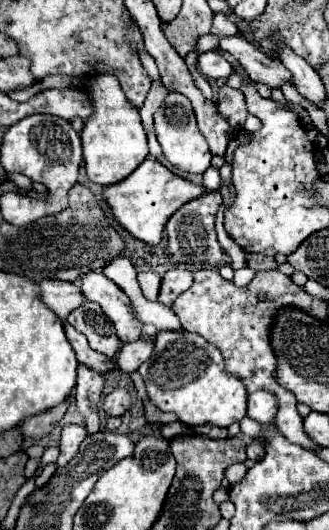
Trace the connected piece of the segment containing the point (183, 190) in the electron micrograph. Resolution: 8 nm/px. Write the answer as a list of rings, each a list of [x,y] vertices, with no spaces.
[[[148,157],[134,173],[130,173],[124,181],[110,185],[104,189],[104,197],[108,199],[108,205],[114,213],[114,217],[120,221],[120,225],[130,231],[136,239],[156,245],[162,239],[164,225],[168,219],[188,201],[204,195],[208,189],[204,185],[190,183],[176,173],[172,173],[168,167],[158,163],[156,159]]]

